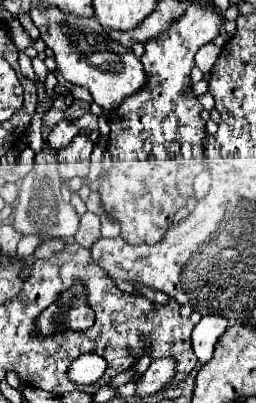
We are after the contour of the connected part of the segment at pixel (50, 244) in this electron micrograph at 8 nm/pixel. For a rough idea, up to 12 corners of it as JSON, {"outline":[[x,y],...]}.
{"outline":[[55,239],[40,244],[36,259],[49,259],[60,252],[65,243]]}

